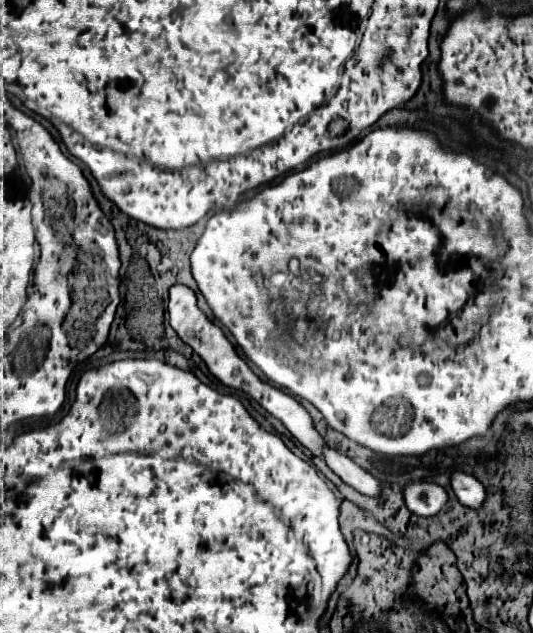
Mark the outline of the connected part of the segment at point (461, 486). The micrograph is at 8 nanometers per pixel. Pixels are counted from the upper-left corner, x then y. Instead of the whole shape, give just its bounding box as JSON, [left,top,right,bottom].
[451,473,485,509]

